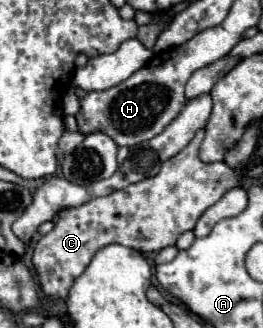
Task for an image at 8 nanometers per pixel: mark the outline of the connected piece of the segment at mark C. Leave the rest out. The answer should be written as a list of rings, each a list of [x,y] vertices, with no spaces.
[[[204,128],[196,132],[182,152],[166,160],[154,178],[130,184],[110,196],[94,198],[78,208],[62,210],[52,232],[42,236],[34,246],[32,262],[44,294],[50,298],[66,298],[72,282],[86,270],[92,256],[108,244],[122,244],[138,252],[158,252],[166,246],[174,246],[176,238],[192,230],[210,204],[218,202],[226,190],[236,188],[240,182],[238,172],[224,162],[200,162],[198,146],[202,138]]]

